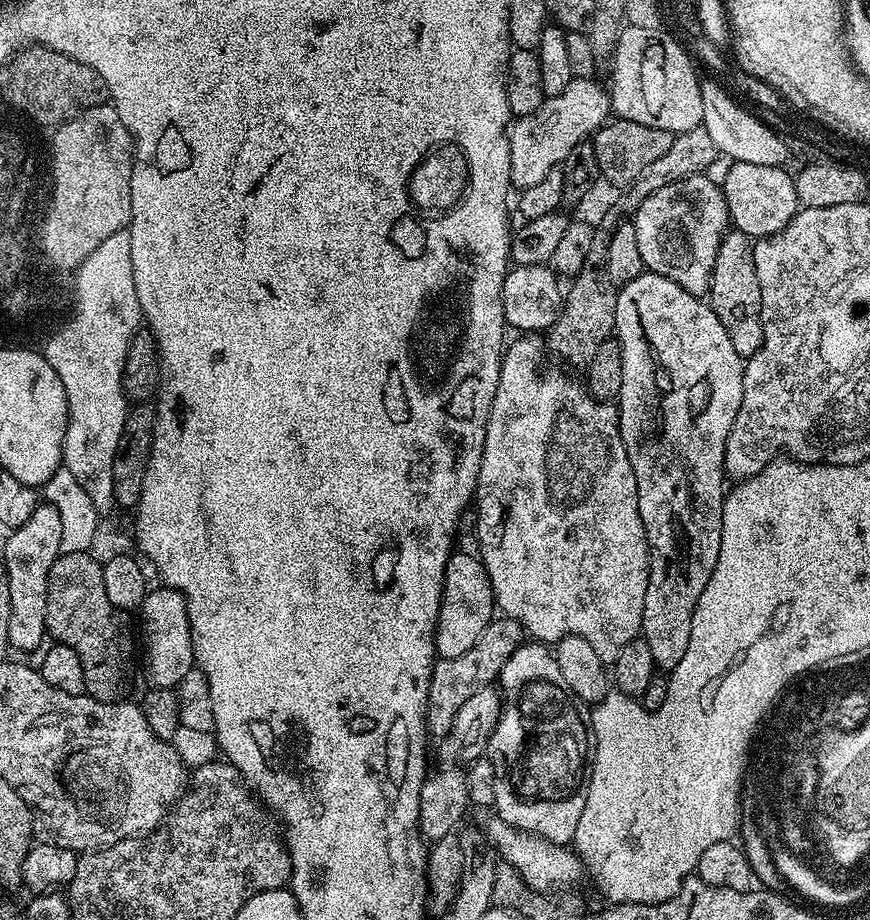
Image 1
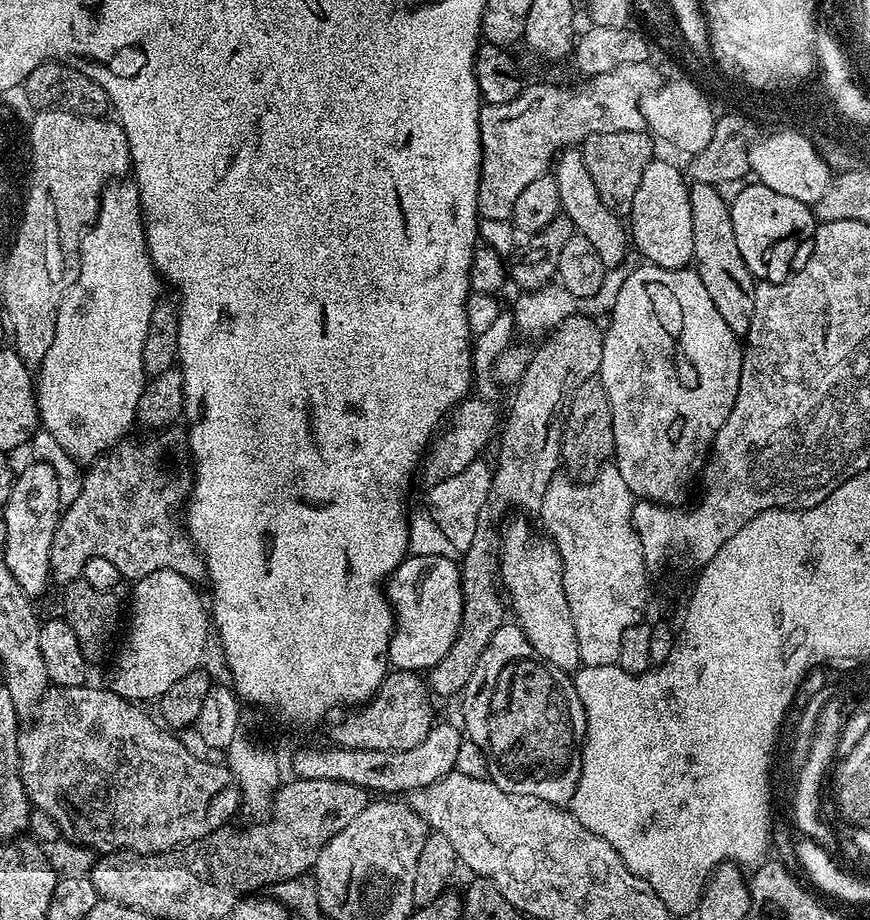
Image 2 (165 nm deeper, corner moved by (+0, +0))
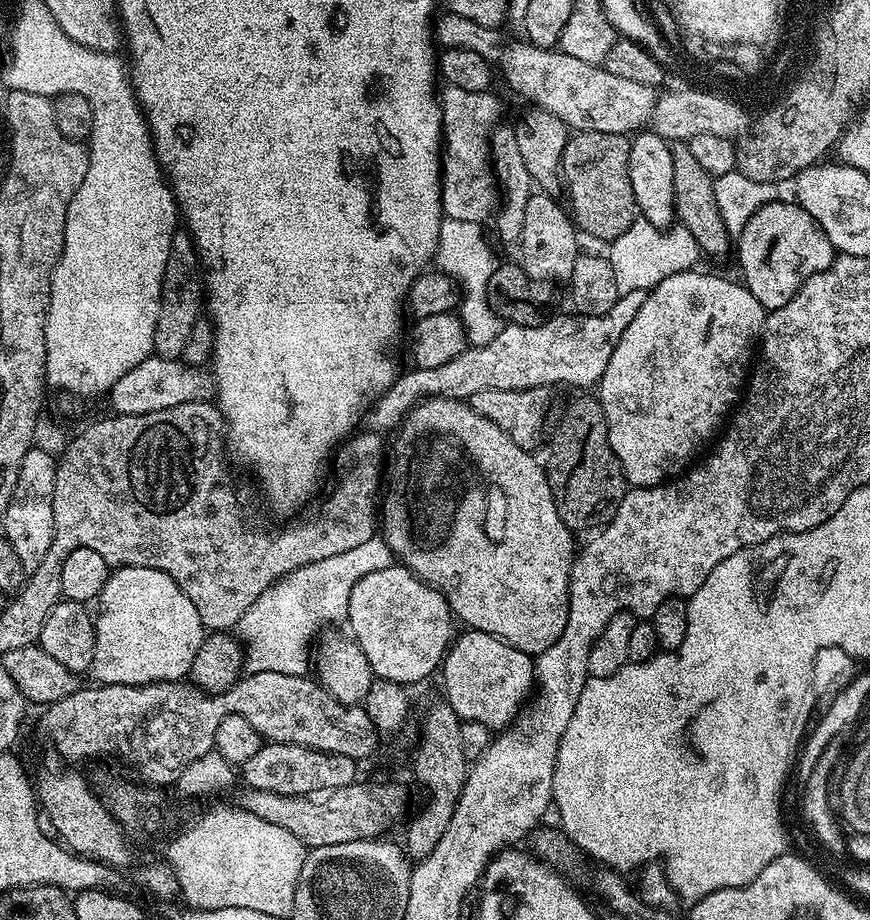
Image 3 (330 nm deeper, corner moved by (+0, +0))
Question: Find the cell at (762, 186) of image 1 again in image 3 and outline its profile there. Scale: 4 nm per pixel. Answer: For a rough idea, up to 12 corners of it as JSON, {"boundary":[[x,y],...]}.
{"boundary":[[771,200],[735,241],[744,287],[786,306],[838,255],[796,202]]}

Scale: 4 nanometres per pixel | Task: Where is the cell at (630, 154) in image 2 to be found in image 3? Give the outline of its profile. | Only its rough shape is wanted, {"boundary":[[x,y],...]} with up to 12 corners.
{"boundary":[[573,131],[560,159],[579,231],[617,240],[638,218],[631,139]]}

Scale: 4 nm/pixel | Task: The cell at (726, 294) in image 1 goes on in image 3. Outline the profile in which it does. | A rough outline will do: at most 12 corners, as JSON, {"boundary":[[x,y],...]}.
{"boundary":[[672,144],[676,220],[708,256],[733,247],[714,177]]}

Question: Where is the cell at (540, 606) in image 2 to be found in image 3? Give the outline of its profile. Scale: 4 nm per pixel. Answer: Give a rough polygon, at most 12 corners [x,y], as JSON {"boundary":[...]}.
{"boundary":[[429,396],[382,537],[453,617],[529,654],[568,617],[545,465]]}

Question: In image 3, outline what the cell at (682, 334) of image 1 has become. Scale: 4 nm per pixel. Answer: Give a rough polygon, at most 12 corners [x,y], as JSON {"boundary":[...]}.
{"boundary":[[670,274],[598,385],[634,488],[681,475],[750,375],[766,309]]}

